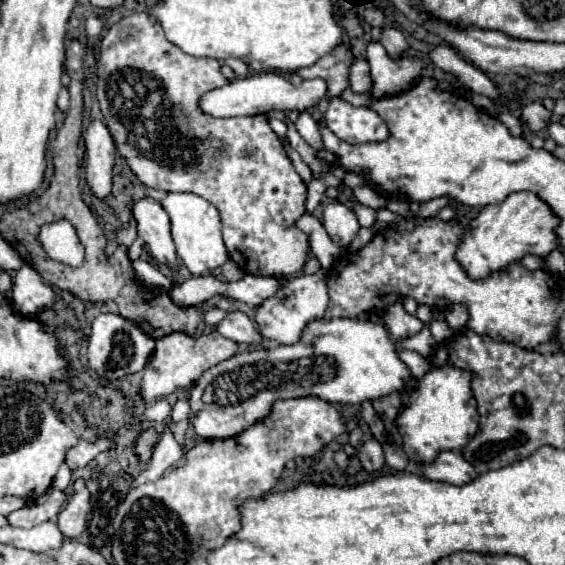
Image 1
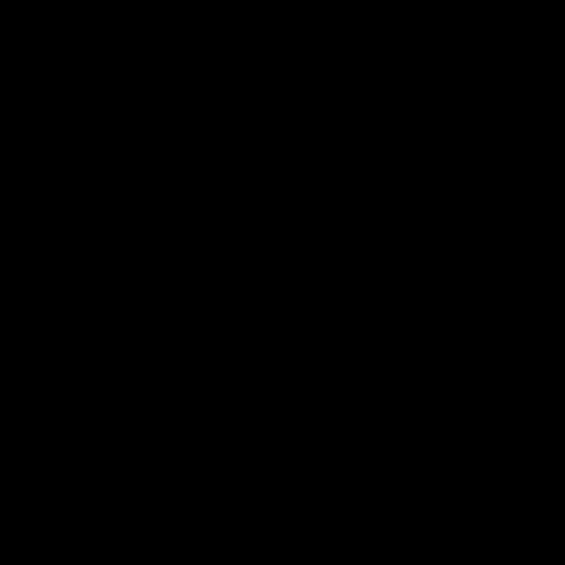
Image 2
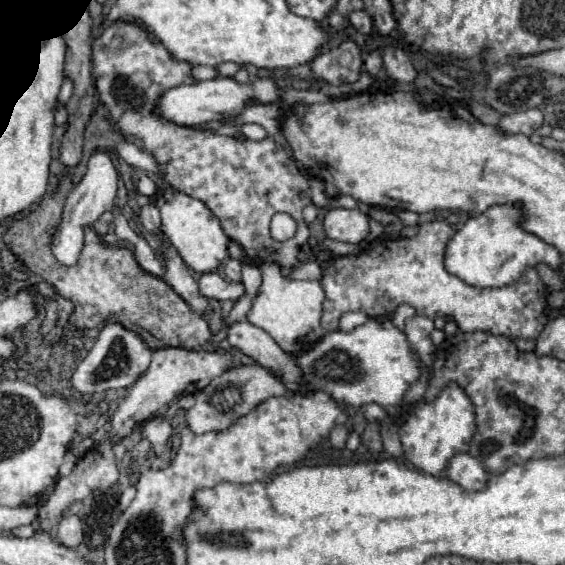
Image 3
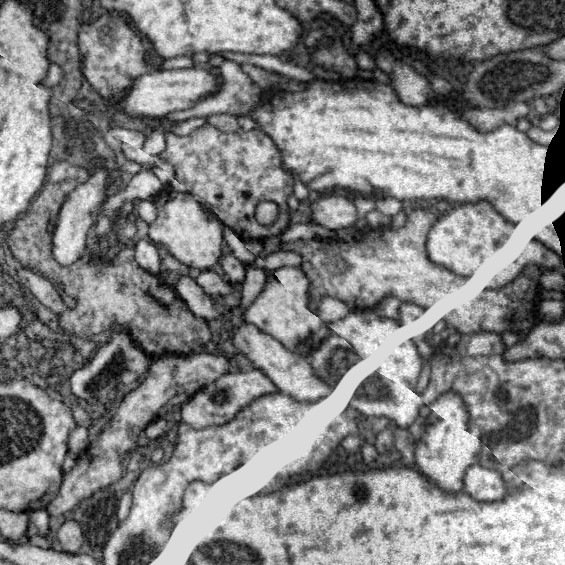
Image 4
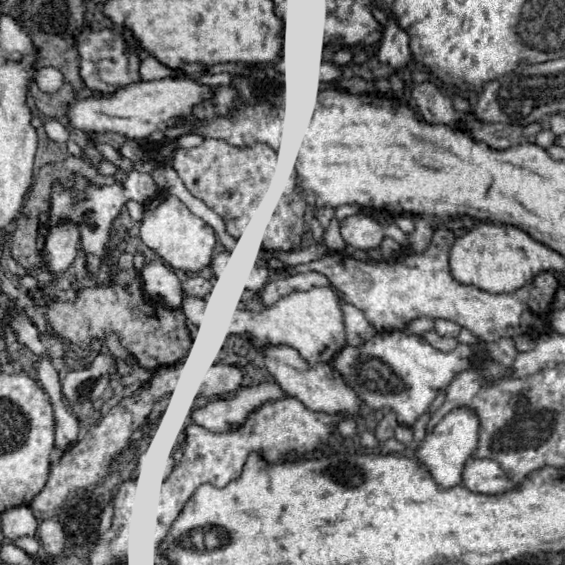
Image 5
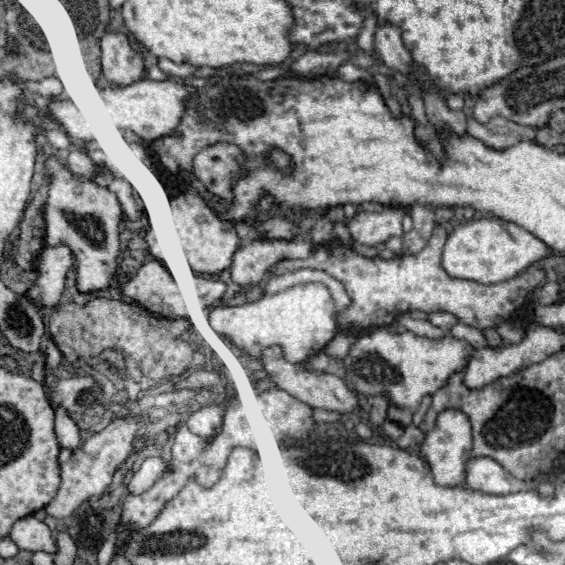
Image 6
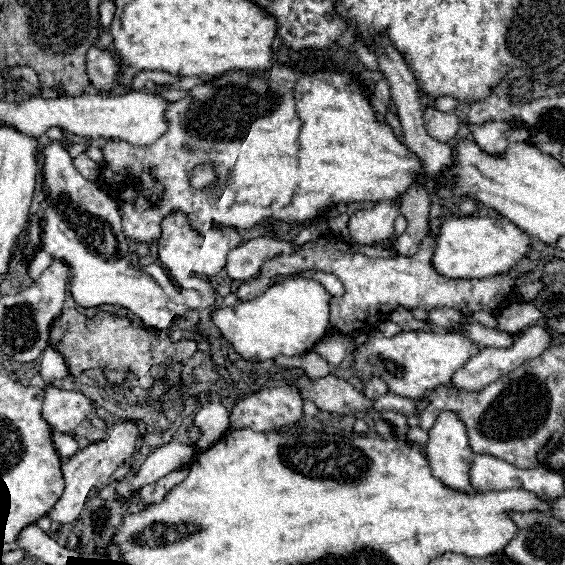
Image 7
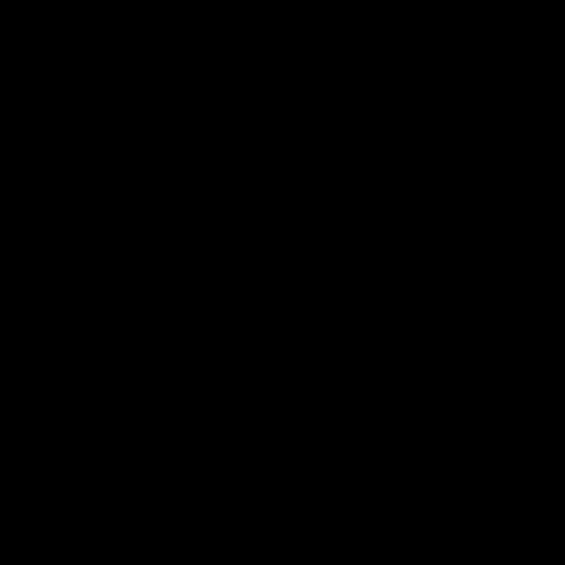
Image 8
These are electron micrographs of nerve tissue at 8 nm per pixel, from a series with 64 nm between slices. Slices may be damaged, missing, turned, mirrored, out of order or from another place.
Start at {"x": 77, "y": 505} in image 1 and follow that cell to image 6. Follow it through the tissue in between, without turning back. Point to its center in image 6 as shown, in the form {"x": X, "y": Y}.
{"x": 64, "y": 559}

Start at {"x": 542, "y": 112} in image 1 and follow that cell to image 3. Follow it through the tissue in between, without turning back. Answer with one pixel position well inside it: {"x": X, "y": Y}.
{"x": 528, "y": 123}

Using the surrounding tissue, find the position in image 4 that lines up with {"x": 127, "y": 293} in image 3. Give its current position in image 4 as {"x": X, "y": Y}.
{"x": 127, "y": 291}

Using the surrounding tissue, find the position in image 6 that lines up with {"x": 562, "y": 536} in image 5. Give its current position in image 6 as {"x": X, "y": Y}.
{"x": 560, "y": 534}

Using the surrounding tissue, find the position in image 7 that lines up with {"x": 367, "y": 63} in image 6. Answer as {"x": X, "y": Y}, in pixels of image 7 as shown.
{"x": 359, "y": 61}

